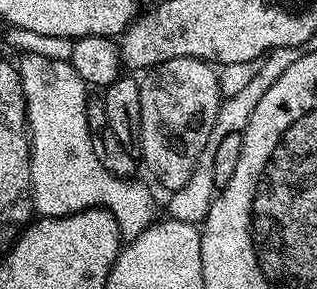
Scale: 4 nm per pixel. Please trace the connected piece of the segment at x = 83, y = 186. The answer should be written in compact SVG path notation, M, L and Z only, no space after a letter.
M22 53L20 55L21 62L16 63L17 71L21 77L23 84L23 96L25 97L25 120L29 128L29 159L31 160L31 184L33 185L33 208L34 211L42 218L62 218L65 214L78 214L81 210L92 210L100 208L109 210L115 216L115 220L119 224L122 235L126 239L138 238L141 233L149 226L153 225L155 215L153 215L153 194L141 182L135 182L132 177L121 177L113 175L111 172L103 168L99 164L98 157L95 156L92 142L94 134L89 130L87 124L87 104L89 103L91 94L87 89L85 81L79 76L79 72L75 72L75 68L69 61L53 60L48 56Z

